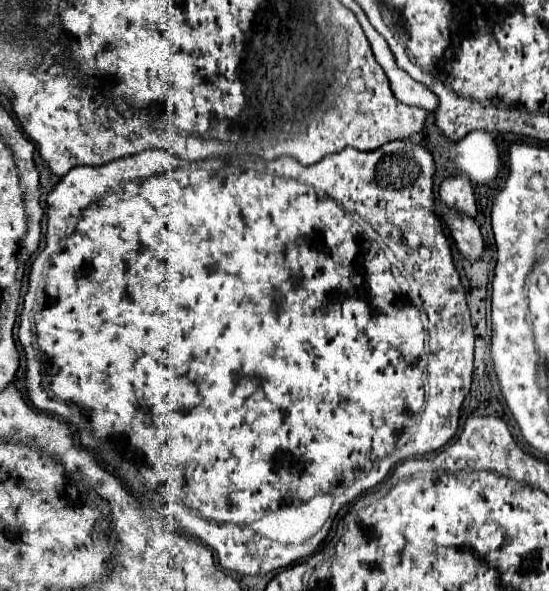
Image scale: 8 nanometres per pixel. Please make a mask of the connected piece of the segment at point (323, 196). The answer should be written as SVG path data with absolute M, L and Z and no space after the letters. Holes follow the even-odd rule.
M401 139L401 141L391 141L367 153L355 151L355 149L343 149L339 153L327 155L323 157L323 161L319 161L319 195L315 195L315 191L311 191L307 183L295 183L295 179L283 179L283 175L271 175L271 171L255 173L255 169L263 169L263 159L257 159L251 155L243 155L237 159L235 157L207 159L207 169L205 169L205 161L201 165L185 163L185 161L173 159L173 155L169 155L167 151L155 151L155 149L131 155L127 159L111 161L109 165L73 167L47 197L47 245L39 253L39 257L33 261L31 275L29 275L29 293L25 295L25 309L23 309L21 325L17 331L19 343L27 357L27 393L29 393L31 403L39 411L55 413L63 417L69 425L73 425L81 437L81 443L89 449L93 447L105 459L105 463L111 465L115 471L123 469L129 475L141 477L151 491L159 493L161 499L179 501L173 513L177 527L185 529L187 533L191 533L193 537L209 545L211 551L215 551L219 565L239 575L265 575L269 571L289 567L291 563L295 563L301 557L311 555L319 547L319 543L329 533L332 519L327 519L321 531L317 529L309 533L307 521L303 521L307 513L305 501L313 499L315 495L333 495L333 517L335 517L335 513L345 503L353 501L361 491L380 484L395 463L403 459L419 457L419 455L429 455L441 449L457 431L459 409L461 409L465 395L469 393L471 375L474 371L474 328L471 325L467 303L465 303L465 289L453 265L451 249L449 249L449 243L443 233L443 225L441 225L441 219L435 207L435 195L433 195L435 163L433 163L431 151L425 145L413 139ZM379 201L383 209L387 207L393 209L389 221L403 221L403 223L409 223L409 227L423 237L437 237L437 255L433 255L435 249L431 247L429 249L431 259L421 261L417 267L413 267L413 273L411 273L415 279L421 279L421 285L423 285L421 299L423 299L423 307L429 319L427 331L429 331L431 353L429 353L429 365L427 365L429 397L427 397L425 409L423 409L423 403L425 403L423 323L419 317L407 319L407 305L409 305L407 303L407 279L387 259L371 257L373 243L371 243L371 237L361 227L363 221L377 223ZM81 211L83 215L79 217L75 231L65 239L65 245L59 251L59 239L67 235L67 221ZM317 229L321 229L321 235L323 235L321 245L303 247L301 243L305 239L303 237L299 239L299 235L305 235L309 239L313 233L317 233ZM39 283L43 283L45 301L33 315ZM417 337L421 339L419 351L417 351L417 341L415 341ZM109 437L113 437L113 441L125 439L127 443L125 451L119 449L117 443L113 443L113 447L101 445L103 441L111 441Z

